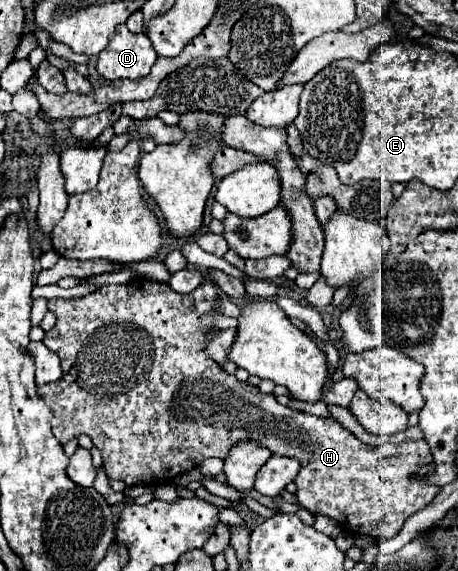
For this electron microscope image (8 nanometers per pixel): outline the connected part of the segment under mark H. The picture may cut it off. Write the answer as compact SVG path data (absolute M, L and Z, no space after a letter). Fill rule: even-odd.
M136 277L132 279L130 283L126 285L108 285L108 287L100 287L96 289L94 293L86 295L86 297L74 297L74 299L50 299L48 301L48 311L52 311L56 315L56 325L54 329L50 329L42 343L52 349L58 357L60 357L60 363L62 363L62 379L54 381L54 383L46 383L42 387L38 387L38 395L46 401L46 405L52 409L54 417L52 417L52 433L54 437L60 441L60 445L66 445L70 439L76 439L80 435L88 435L92 439L92 443L100 449L102 457L104 457L104 469L106 469L106 475L110 479L120 479L124 481L128 487L132 485L152 485L154 481L158 479L176 479L178 475L198 467L204 459L208 457L220 457L220 459L226 459L228 457L228 451L234 447L234 443L238 441L256 441L258 445L270 449L274 455L284 455L284 457L296 457L300 461L300 473L296 475L294 483L298 487L296 491L296 497L300 501L300 505L308 511L316 511L320 515L326 515L330 519L334 519L336 523L344 525L344 529L352 535L372 535L376 539L380 537L394 537L404 521L414 515L418 509L426 507L438 493L440 493L440 485L428 485L428 483L420 483L416 477L420 477L420 473L426 475L430 473L430 469L434 469L434 463L432 463L432 455L430 455L430 447L426 445L426 441L408 441L408 443L386 443L386 445L378 445L378 447L372 447L372 445L366 445L362 443L356 435L352 435L348 429L344 429L338 421L334 419L322 419L322 417L316 417L316 415L310 415L310 413L302 413L302 411L294 411L290 407L284 407L280 405L272 395L266 395L262 393L258 387L252 387L250 383L242 383L238 381L234 375L226 373L216 361L212 361L206 353L204 353L204 347L206 343L210 341L210 335L216 333L218 329L214 327L204 327L200 323L200 317L206 315L208 311L216 311L216 303L220 299L220 289L210 283L210 281L204 281L200 283L192 293L176 293L168 283L158 283L158 281L150 281L150 279L144 279L144 277Z

